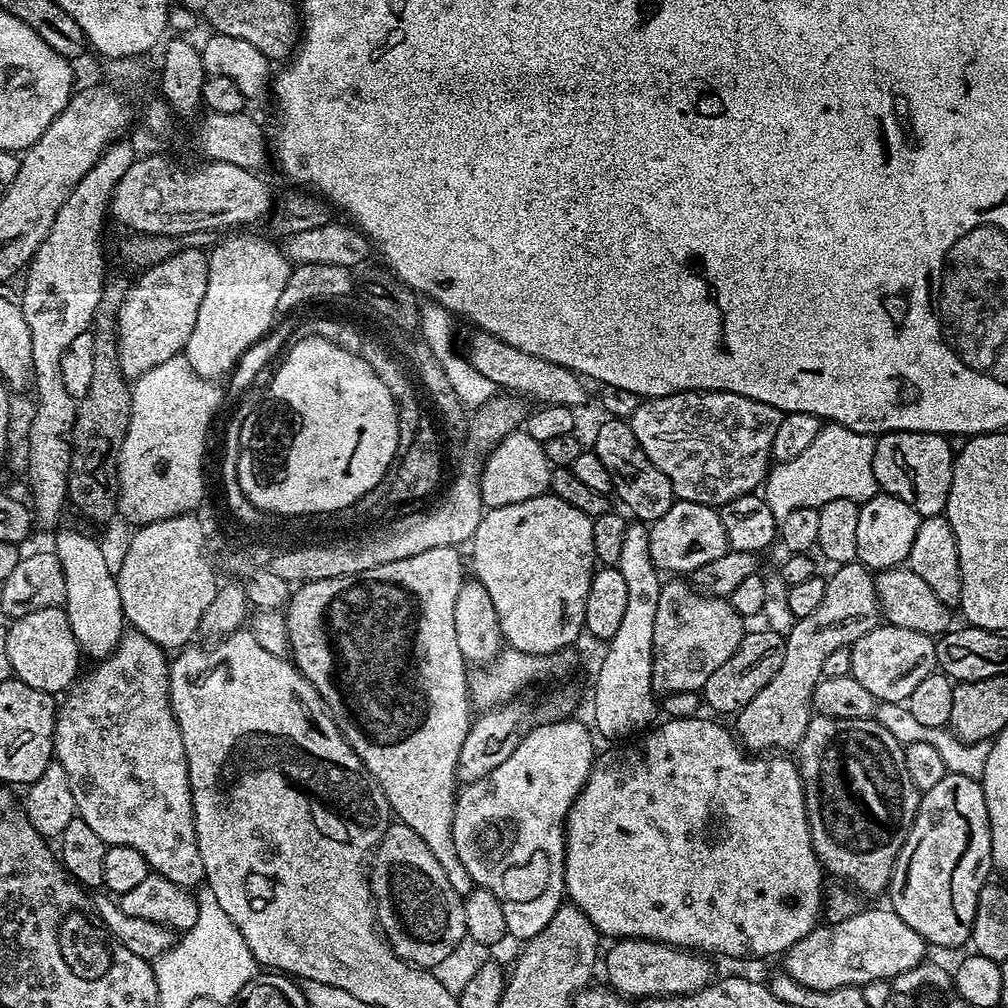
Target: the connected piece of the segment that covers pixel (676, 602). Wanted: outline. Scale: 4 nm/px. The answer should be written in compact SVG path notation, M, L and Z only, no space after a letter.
M684 578L665 579L655 611L652 691L699 693L706 678L738 650L746 631L744 624L745 617L736 613L731 599L709 596Z

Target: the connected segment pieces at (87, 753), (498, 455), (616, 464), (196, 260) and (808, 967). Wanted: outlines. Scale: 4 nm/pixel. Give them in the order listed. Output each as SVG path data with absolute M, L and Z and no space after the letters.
M125 631L115 650L97 659L93 663L96 665L68 689L56 714L52 747L55 763L60 764L70 778L77 817L84 820L104 844L134 846L155 875L192 890L204 880L204 867L202 854L198 854L186 746L182 746L182 730L170 700L170 660L164 656L167 656L165 649L150 642L146 634Z
M517 430L502 438L483 457L480 469L480 493L485 509L526 502L526 498L545 495L552 477L553 464L546 458L546 450L530 434Z
M605 419L605 424L596 432L594 450L598 458L602 458L602 466L606 466L612 479L612 492L630 511L635 519L651 522L662 518L666 510L674 503L670 478L646 458L642 446L638 446L638 438L634 438L634 430L627 419Z
M183 247L167 257L164 261L147 267L139 273L140 281L133 283L124 304L116 313L116 345L122 374L129 378L139 378L154 366L170 362L170 358L181 355L190 342L190 334L198 322L198 308L206 295L208 282L208 258L201 249Z
M865 907L846 922L821 923L806 938L794 942L783 953L783 971L802 986L814 990L860 988L866 984L890 982L898 974L925 963L926 942L918 930L910 930L891 907Z

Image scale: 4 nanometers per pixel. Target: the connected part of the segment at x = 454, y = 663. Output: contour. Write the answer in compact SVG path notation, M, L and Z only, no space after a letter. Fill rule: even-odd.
M438 546L438 550L426 550L422 554L414 554L414 558L401 558L399 562L386 562L386 566L374 566L374 570L365 570L362 574L354 574L346 578L326 578L322 582L310 582L301 584L291 593L286 605L284 617L286 618L286 630L292 643L290 659L297 670L304 675L318 690L318 694L326 702L326 706L332 711L332 717L336 719L336 725L346 742L358 754L358 758L370 770L372 777L378 782L382 794L386 794L388 804L392 807L393 817L399 823L410 826L430 846L430 854L438 858L442 870L446 870L446 879L450 886L454 886L454 894L466 897L472 893L474 887L466 866L458 858L458 850L454 846L454 816L456 810L456 798L458 795L458 781L456 767L459 755L462 754L462 742L466 742L468 728L474 719L474 708L470 703L468 691L469 669L462 658L462 650L458 650L458 637L454 630L454 606L458 602L458 590L462 590L466 579L466 560L460 557L460 548L447 548Z

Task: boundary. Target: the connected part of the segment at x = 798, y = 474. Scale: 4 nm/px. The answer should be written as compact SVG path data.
M829 423L800 456L775 463L769 469L762 486L763 498L778 518L790 514L791 510L819 508L836 498L850 498L856 503L864 503L880 492L873 470L875 449L876 441L871 433L852 431L841 424Z

